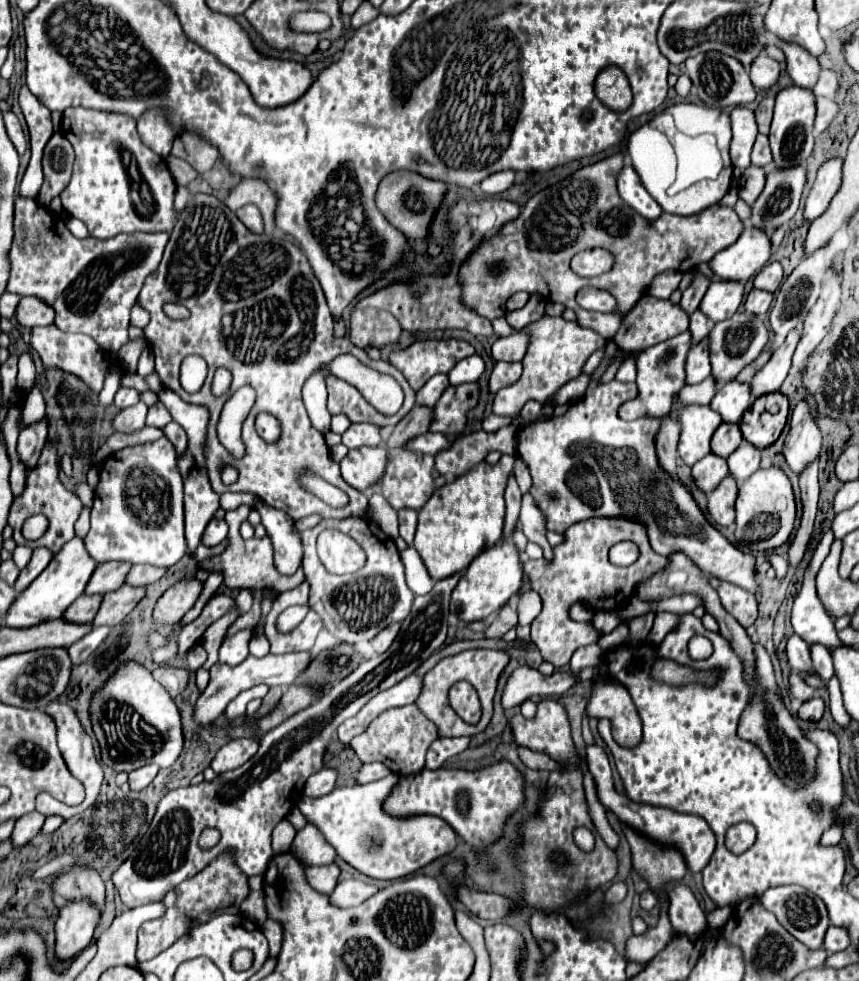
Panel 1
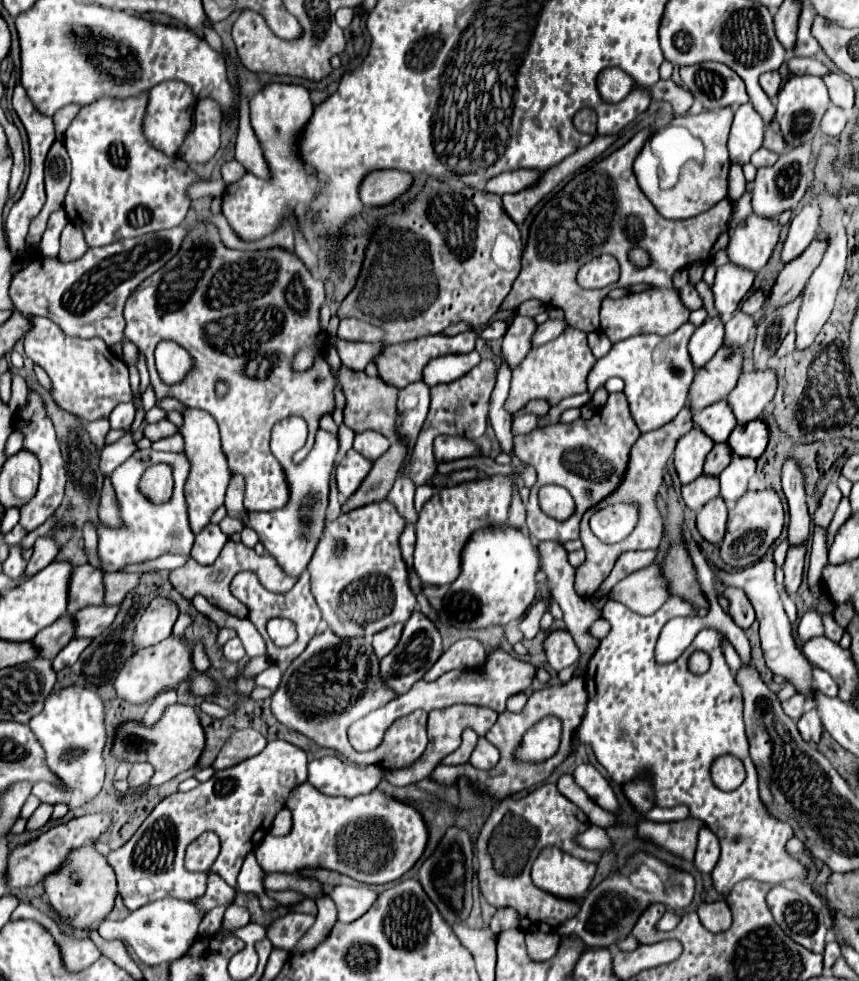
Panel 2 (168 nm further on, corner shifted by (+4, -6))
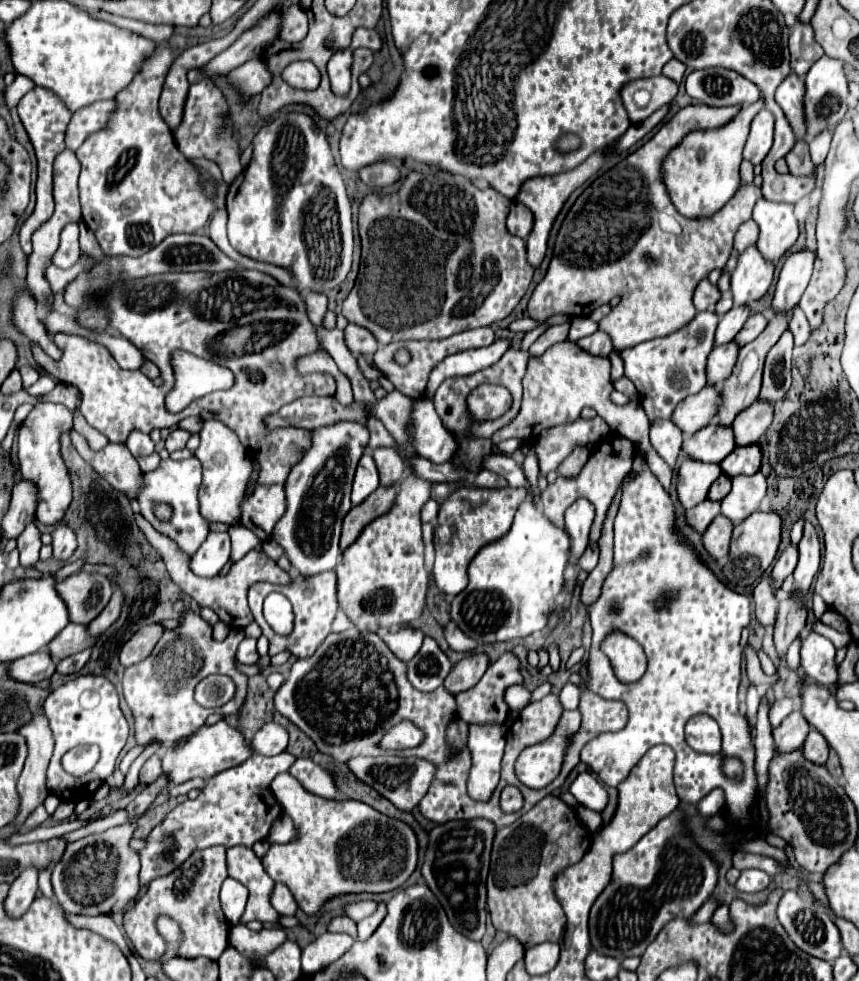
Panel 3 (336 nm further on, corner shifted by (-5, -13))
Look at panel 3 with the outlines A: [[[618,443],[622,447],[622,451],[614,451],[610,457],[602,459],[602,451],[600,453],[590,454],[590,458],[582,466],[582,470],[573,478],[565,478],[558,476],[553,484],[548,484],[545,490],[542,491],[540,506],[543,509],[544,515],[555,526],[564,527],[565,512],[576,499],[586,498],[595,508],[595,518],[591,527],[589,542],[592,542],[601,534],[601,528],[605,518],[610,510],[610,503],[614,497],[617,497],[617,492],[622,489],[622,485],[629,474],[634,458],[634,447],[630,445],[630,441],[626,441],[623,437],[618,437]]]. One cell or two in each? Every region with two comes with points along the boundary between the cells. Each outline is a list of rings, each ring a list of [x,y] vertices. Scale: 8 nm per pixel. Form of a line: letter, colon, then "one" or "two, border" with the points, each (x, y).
A: one

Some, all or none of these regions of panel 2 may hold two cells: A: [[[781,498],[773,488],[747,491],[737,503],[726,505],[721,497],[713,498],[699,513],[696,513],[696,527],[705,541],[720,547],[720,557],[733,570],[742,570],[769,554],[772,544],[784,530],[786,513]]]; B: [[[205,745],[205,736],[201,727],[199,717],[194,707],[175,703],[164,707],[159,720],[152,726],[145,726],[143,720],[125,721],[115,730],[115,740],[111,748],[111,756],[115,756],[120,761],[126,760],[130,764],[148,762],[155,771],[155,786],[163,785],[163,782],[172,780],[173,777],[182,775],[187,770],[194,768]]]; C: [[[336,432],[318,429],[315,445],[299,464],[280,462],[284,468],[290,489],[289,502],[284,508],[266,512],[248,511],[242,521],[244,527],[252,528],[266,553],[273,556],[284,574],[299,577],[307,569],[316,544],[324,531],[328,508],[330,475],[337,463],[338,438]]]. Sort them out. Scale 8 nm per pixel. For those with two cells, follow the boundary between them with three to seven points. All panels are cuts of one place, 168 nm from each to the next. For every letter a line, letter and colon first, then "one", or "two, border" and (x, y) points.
A: two, border (729, 506), (724, 536), (719, 545)
B: one
C: one

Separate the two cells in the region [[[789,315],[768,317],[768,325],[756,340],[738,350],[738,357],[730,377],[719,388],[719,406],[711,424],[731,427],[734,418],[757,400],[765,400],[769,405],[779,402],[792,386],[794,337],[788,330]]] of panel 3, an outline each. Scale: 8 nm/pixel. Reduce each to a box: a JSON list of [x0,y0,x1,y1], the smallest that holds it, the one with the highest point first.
[[711,315,789,427],[758,331,795,406]]

